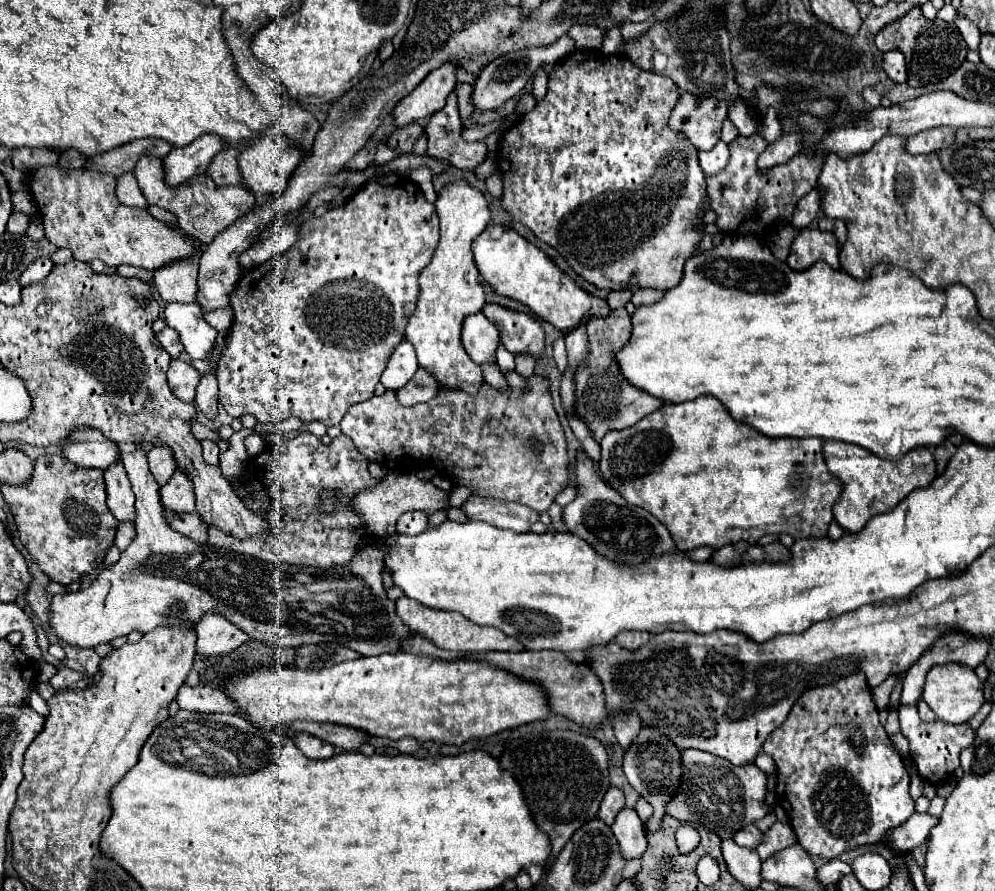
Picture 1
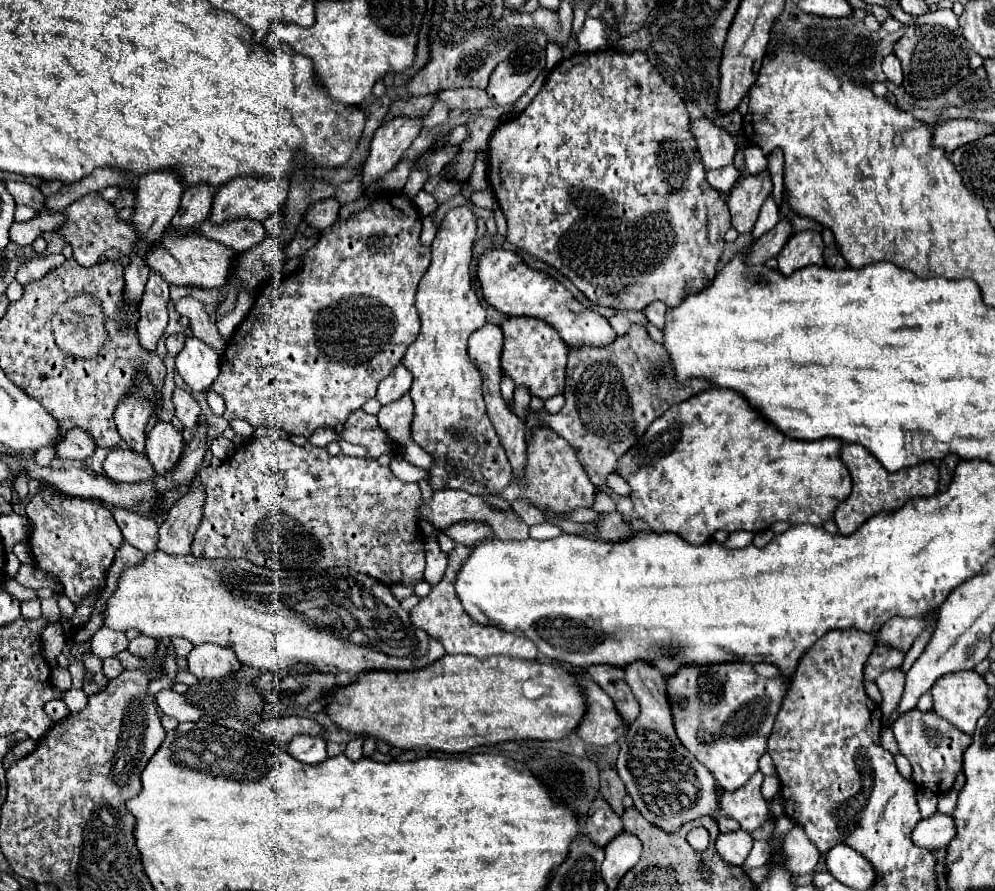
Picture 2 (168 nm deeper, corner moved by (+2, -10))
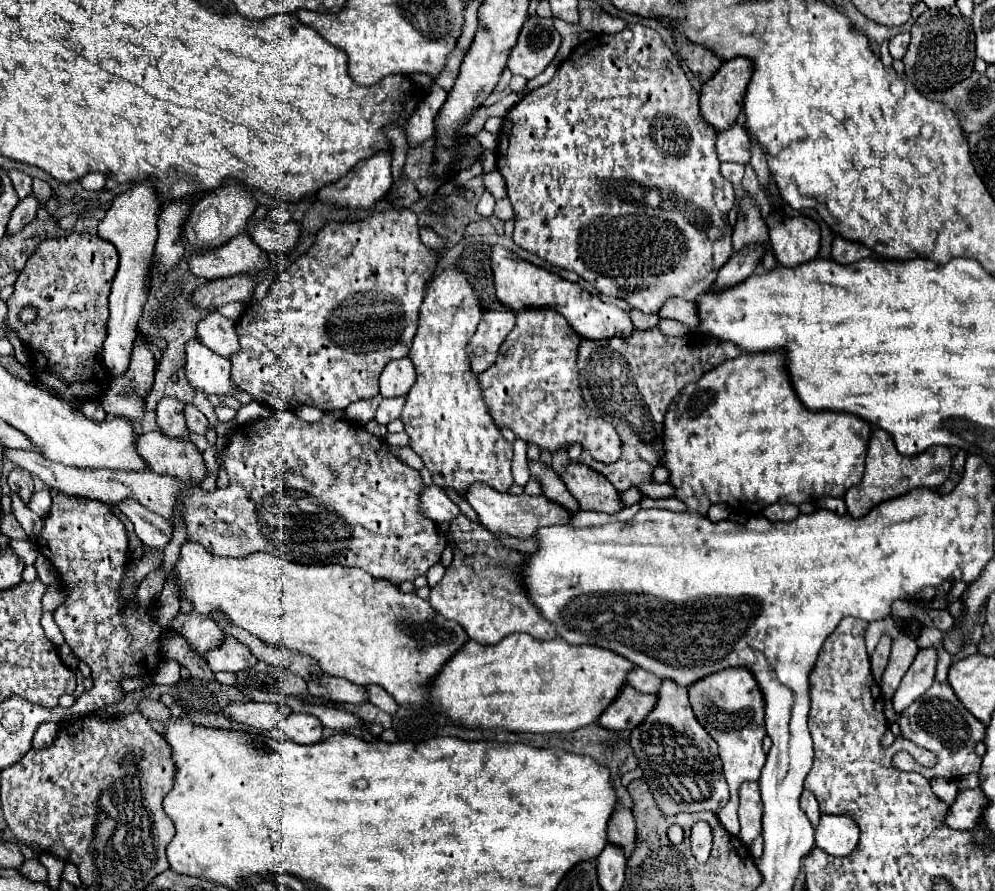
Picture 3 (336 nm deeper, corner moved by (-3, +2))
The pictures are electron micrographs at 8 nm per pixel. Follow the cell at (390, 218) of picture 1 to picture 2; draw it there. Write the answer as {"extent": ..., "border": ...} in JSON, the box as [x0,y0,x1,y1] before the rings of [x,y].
{"extent":[212,194,430,438],"border":[[[402,194],[382,196],[376,202],[372,202],[366,210],[362,210],[358,214],[352,214],[348,220],[336,222],[330,228],[326,228],[322,232],[322,236],[318,238],[318,242],[310,250],[306,250],[304,266],[290,272],[288,280],[278,280],[278,282],[272,282],[272,284],[266,284],[266,286],[258,288],[252,310],[250,310],[250,316],[248,316],[248,320],[244,320],[250,322],[250,328],[240,328],[240,336],[236,330],[232,338],[226,342],[226,350],[220,356],[222,358],[220,376],[216,378],[216,382],[212,386],[226,402],[224,418],[226,420],[240,418],[240,420],[250,422],[256,428],[266,426],[266,428],[284,430],[284,432],[290,432],[290,434],[300,434],[300,436],[310,438],[316,428],[336,426],[336,424],[346,422],[352,412],[356,412],[366,400],[374,398],[378,382],[384,376],[388,376],[392,372],[392,368],[396,368],[402,362],[404,352],[408,350],[408,346],[418,336],[420,320],[416,316],[414,296],[416,296],[416,288],[418,288],[420,278],[424,276],[424,272],[430,266],[430,248],[420,244],[420,230],[422,230],[420,214],[406,196],[402,196]]]}

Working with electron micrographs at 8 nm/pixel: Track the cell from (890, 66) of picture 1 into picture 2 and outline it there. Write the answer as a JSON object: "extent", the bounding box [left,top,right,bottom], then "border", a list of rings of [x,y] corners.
{"extent":[882,54,902,86],"border":[[[888,54],[882,62],[882,70],[888,76],[890,82],[894,82],[896,86],[902,84],[902,68],[900,68],[900,60],[896,54]]]}

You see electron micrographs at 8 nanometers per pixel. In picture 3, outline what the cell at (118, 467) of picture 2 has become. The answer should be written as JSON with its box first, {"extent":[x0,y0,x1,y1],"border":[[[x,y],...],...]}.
{"extent":[135,432,205,482],"border":[[[147,432],[137,436],[135,452],[155,474],[167,474],[191,482],[201,482],[205,476],[201,452],[187,438],[175,440],[161,432]]]}

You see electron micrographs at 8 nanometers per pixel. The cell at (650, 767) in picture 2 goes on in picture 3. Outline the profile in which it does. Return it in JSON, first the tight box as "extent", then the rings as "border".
{"extent":[629,678,729,816],"border":[[[665,678],[661,680],[655,708],[631,732],[629,744],[637,756],[643,778],[665,816],[681,812],[719,812],[729,802],[729,788],[723,778],[717,744],[697,722],[687,700],[687,688]]]}

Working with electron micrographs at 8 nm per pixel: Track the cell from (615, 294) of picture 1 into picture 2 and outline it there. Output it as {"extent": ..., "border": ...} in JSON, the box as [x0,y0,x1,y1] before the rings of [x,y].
{"extent":[610,312,648,336],"border":[[[616,312],[610,318],[610,326],[618,332],[618,336],[624,336],[632,324],[646,326],[648,324],[648,318],[642,312]]]}

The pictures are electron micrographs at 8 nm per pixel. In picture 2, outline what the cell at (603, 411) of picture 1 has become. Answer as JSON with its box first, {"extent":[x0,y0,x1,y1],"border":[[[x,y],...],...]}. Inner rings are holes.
{"extent":[538,328,712,488],"border":[[[632,328],[628,336],[618,336],[610,346],[570,348],[566,378],[578,378],[578,402],[576,386],[566,386],[562,410],[554,416],[538,412],[538,420],[572,444],[592,484],[602,488],[606,486],[606,478],[616,472],[618,460],[644,436],[648,426],[672,406],[672,402],[684,402],[704,388],[712,388],[708,380],[700,378],[676,382],[672,370],[666,348],[656,344],[644,328]],[[652,402],[658,402],[658,416]]]}

